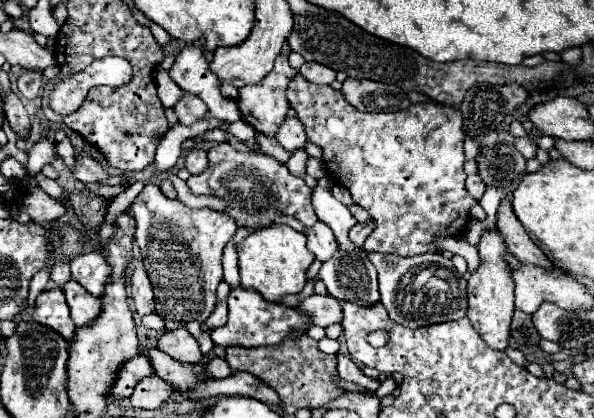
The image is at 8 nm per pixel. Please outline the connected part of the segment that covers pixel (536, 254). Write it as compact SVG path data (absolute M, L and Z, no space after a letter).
M502 198L502 202L500 202L498 214L496 214L496 228L502 234L508 250L520 262L534 264L534 266L540 266L540 268L546 268L546 270L552 268L552 264L544 256L544 252L530 240L530 236L526 234L526 230L520 226L520 222L518 222L514 210L512 210L510 198Z

